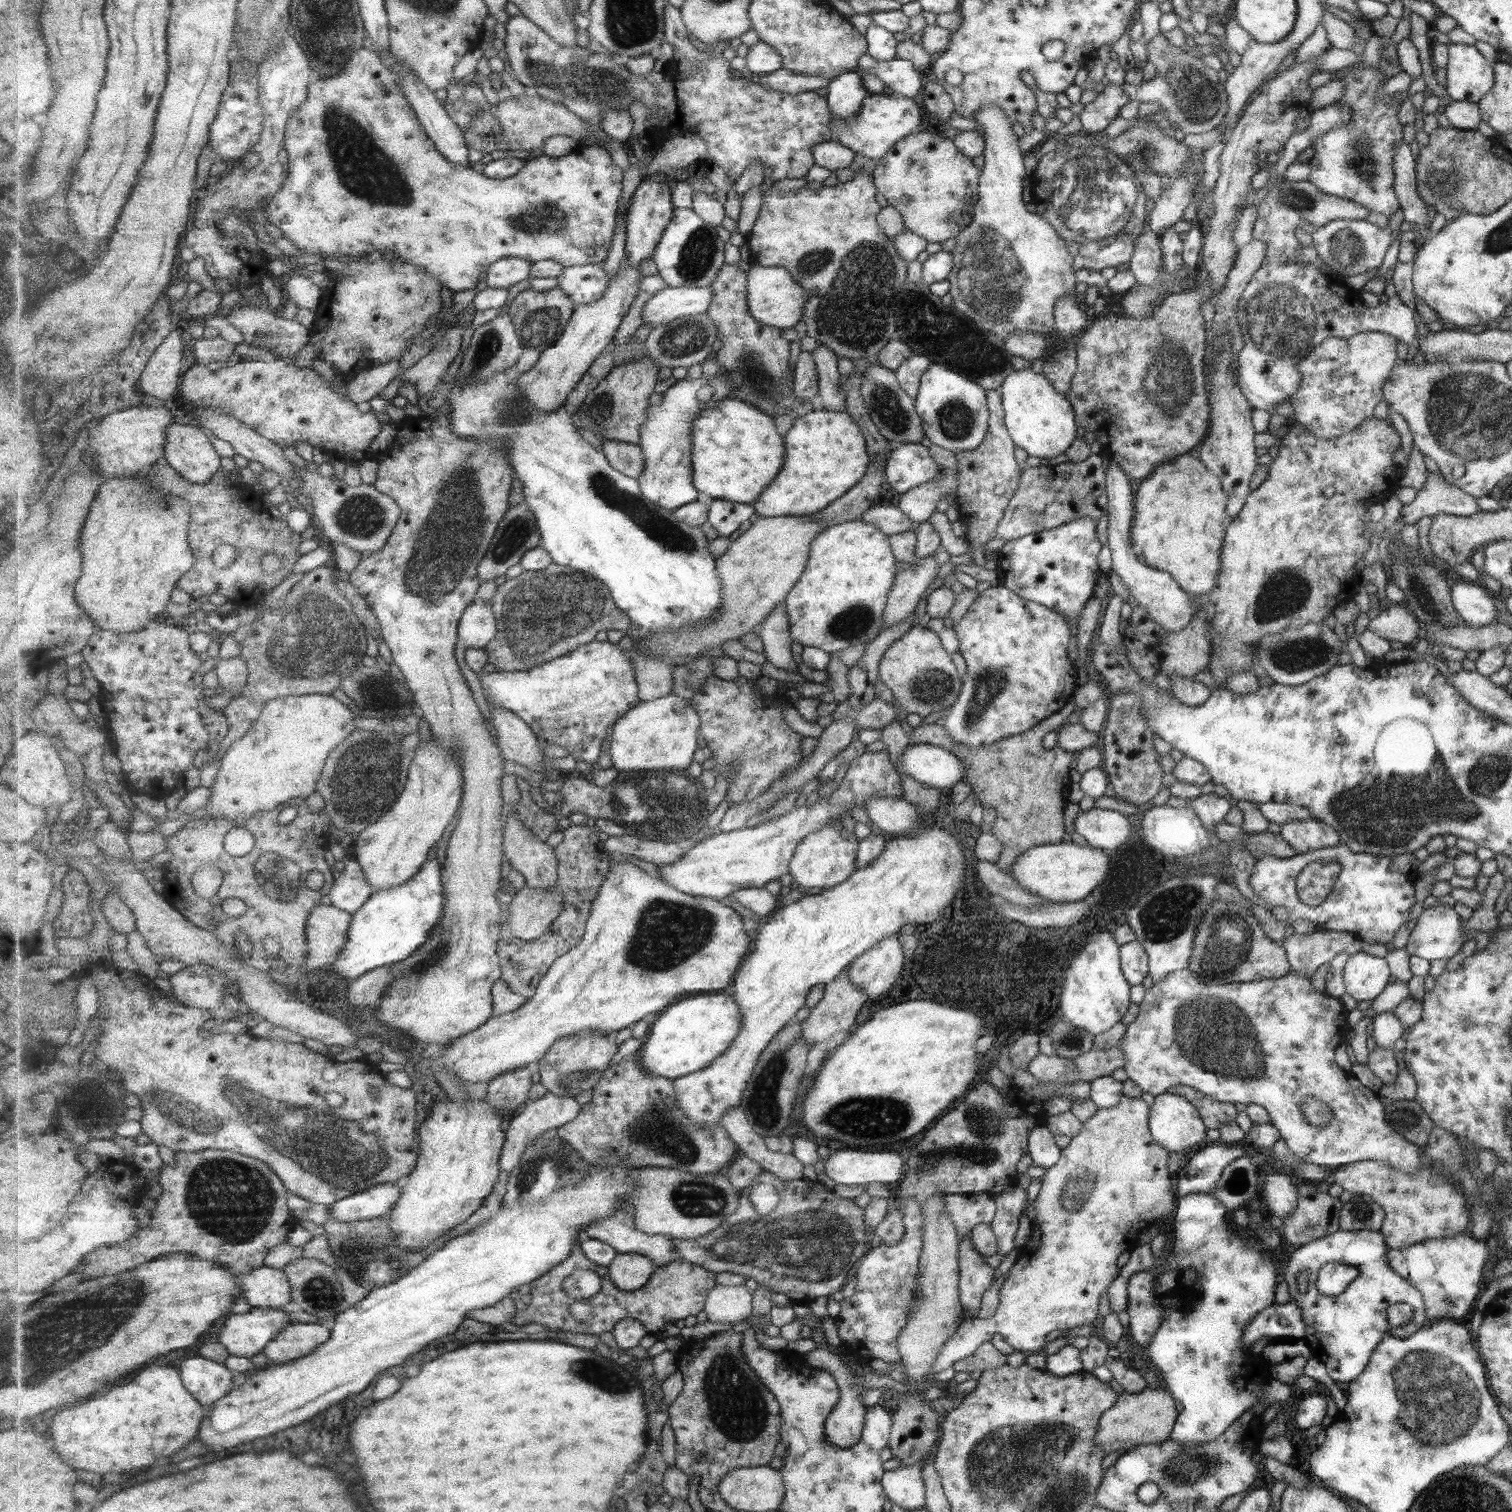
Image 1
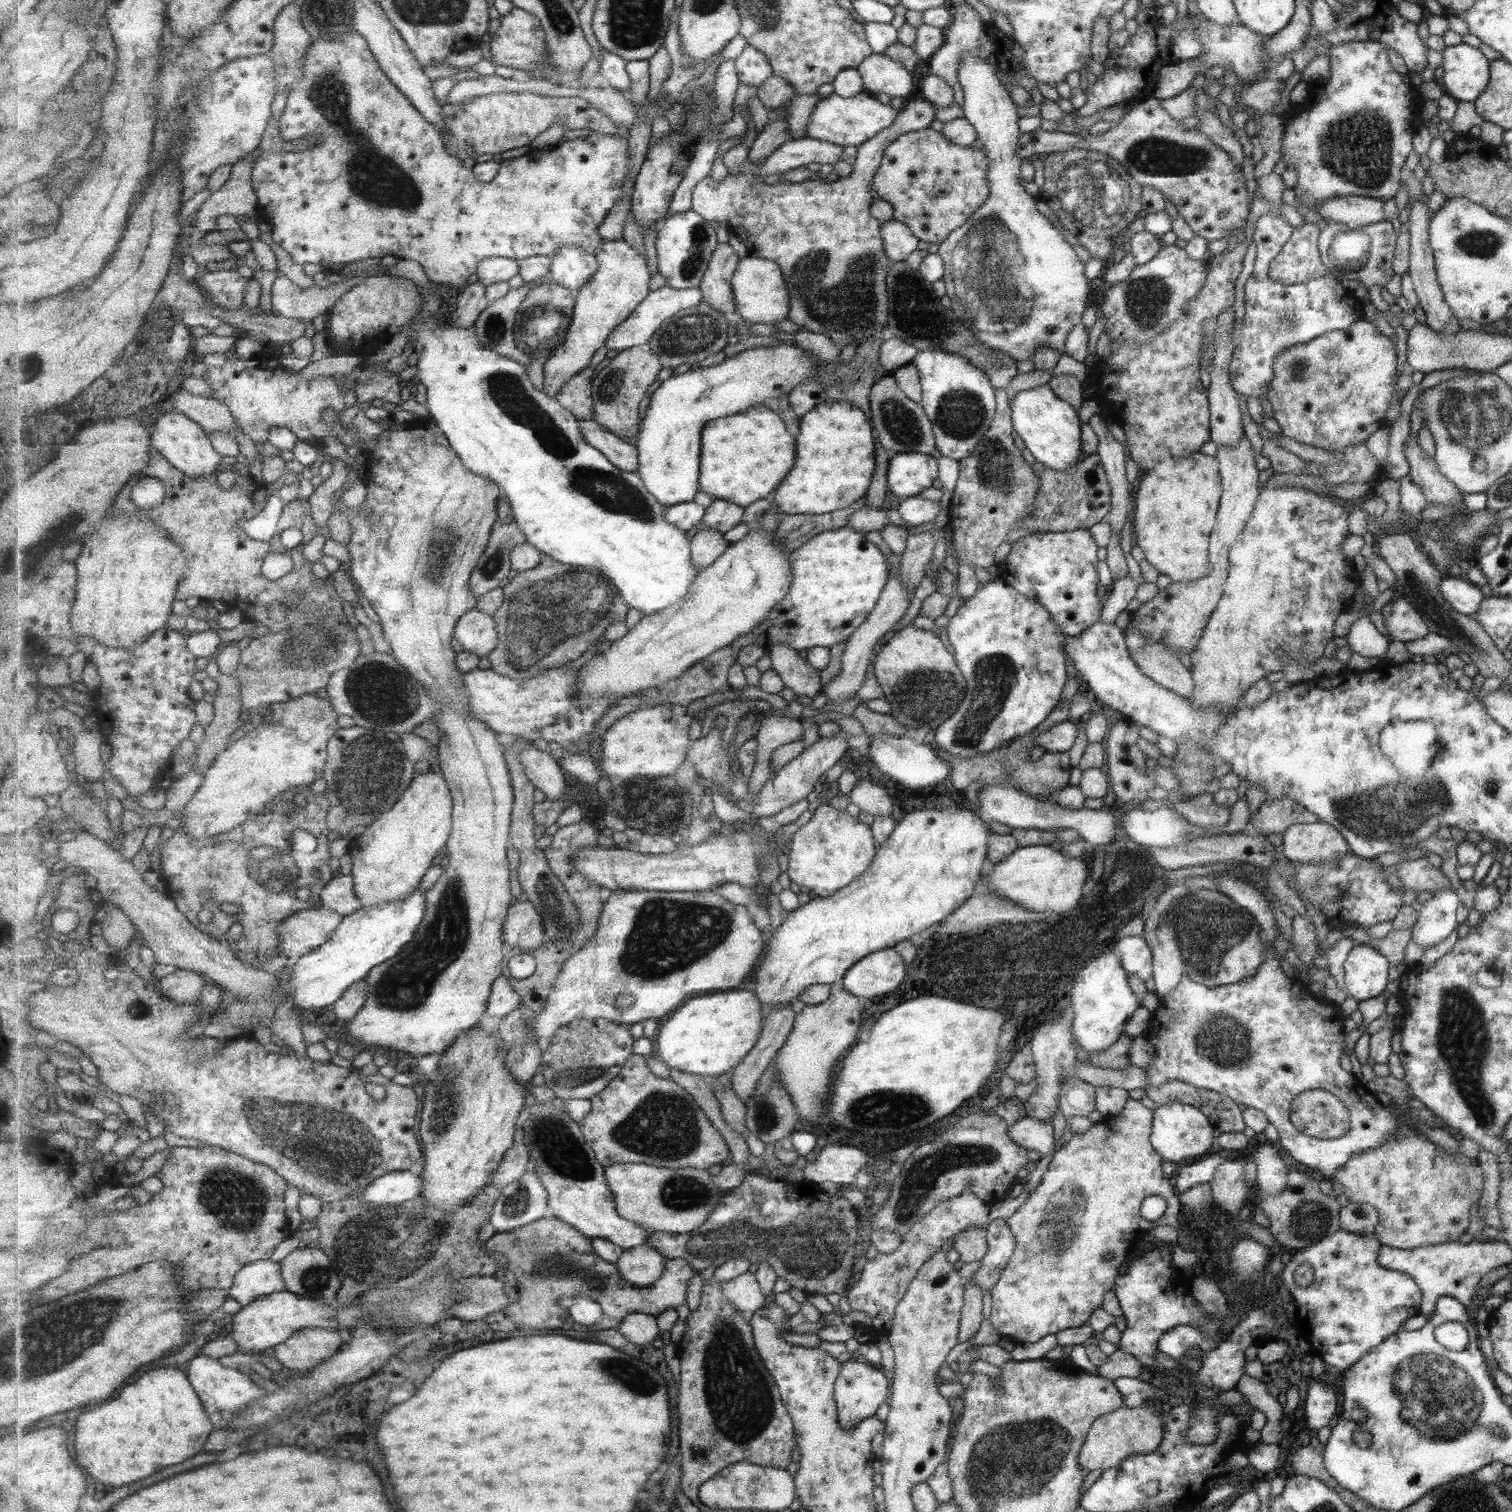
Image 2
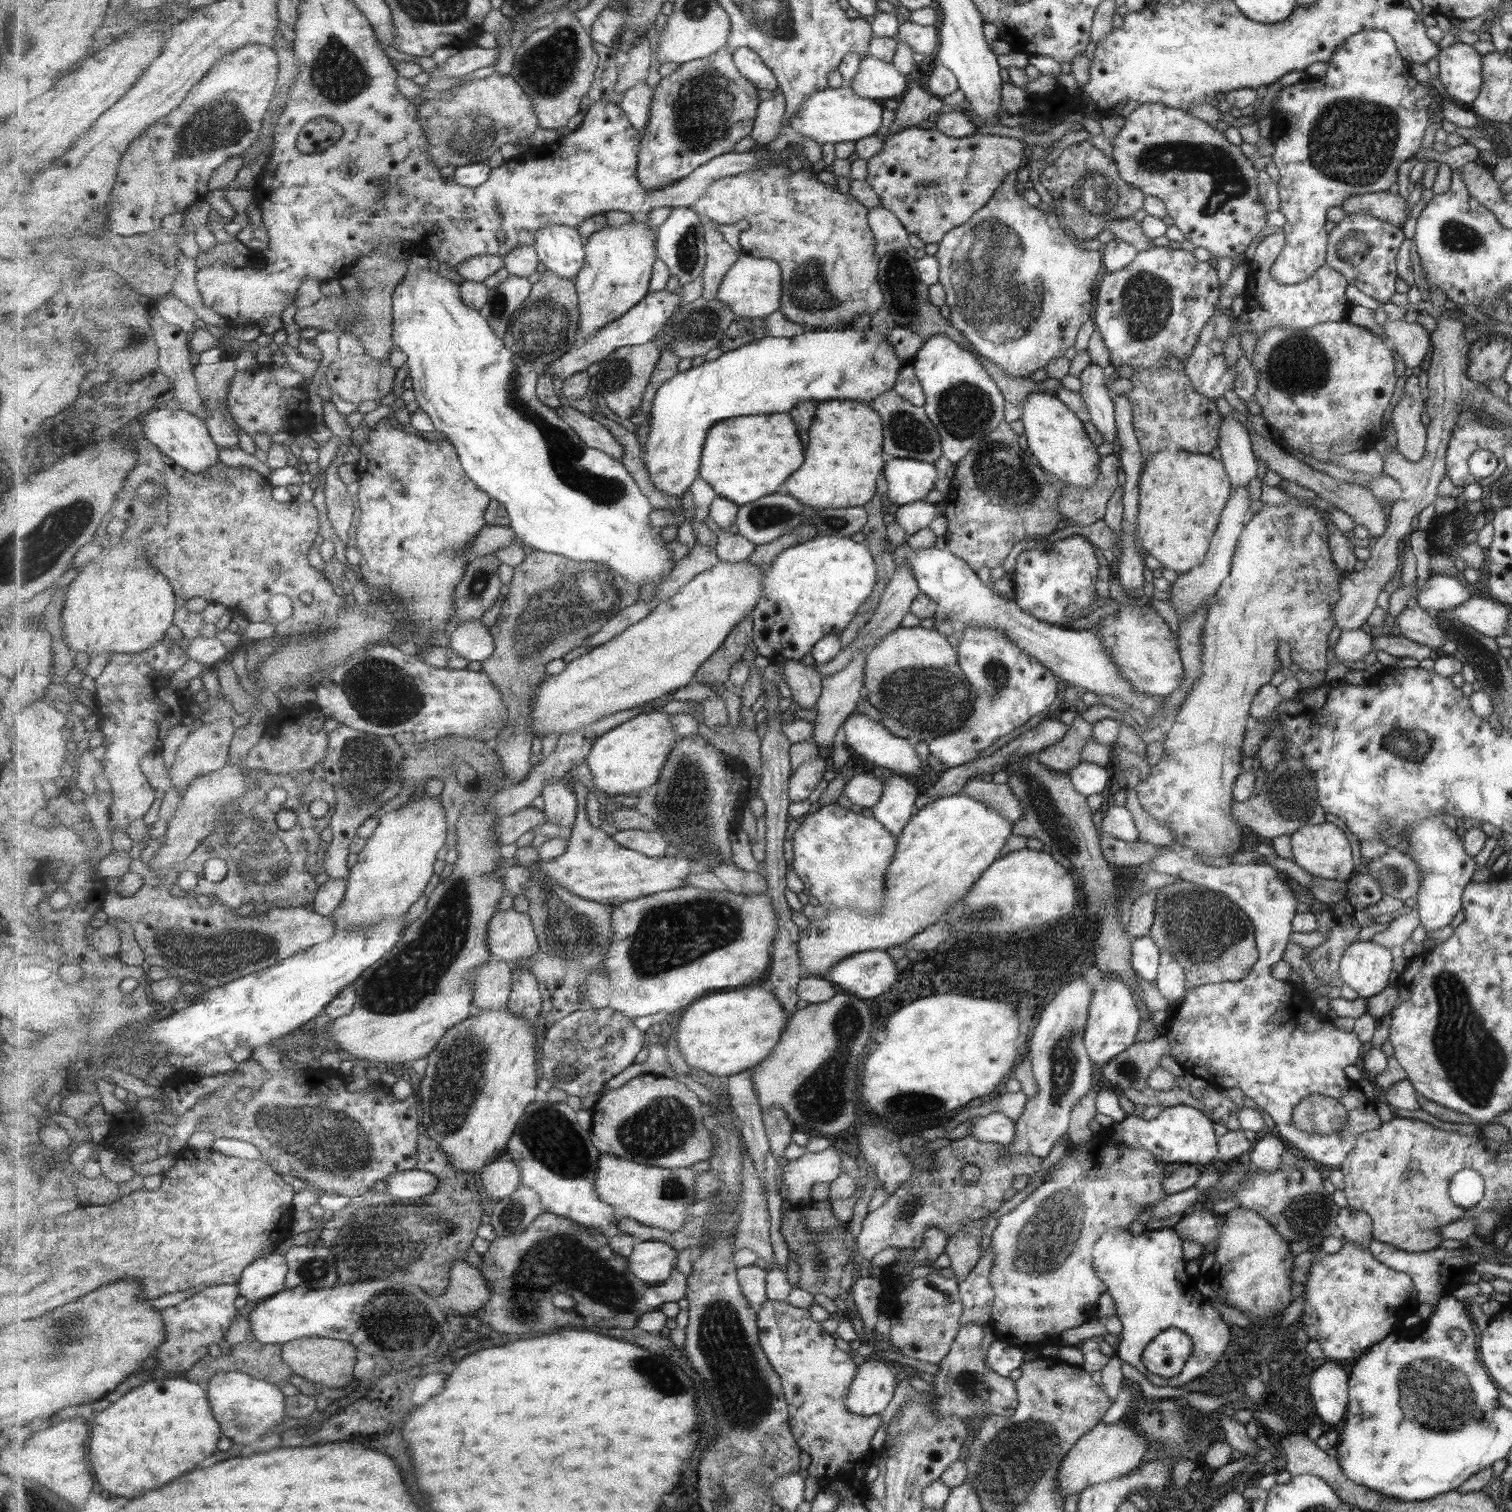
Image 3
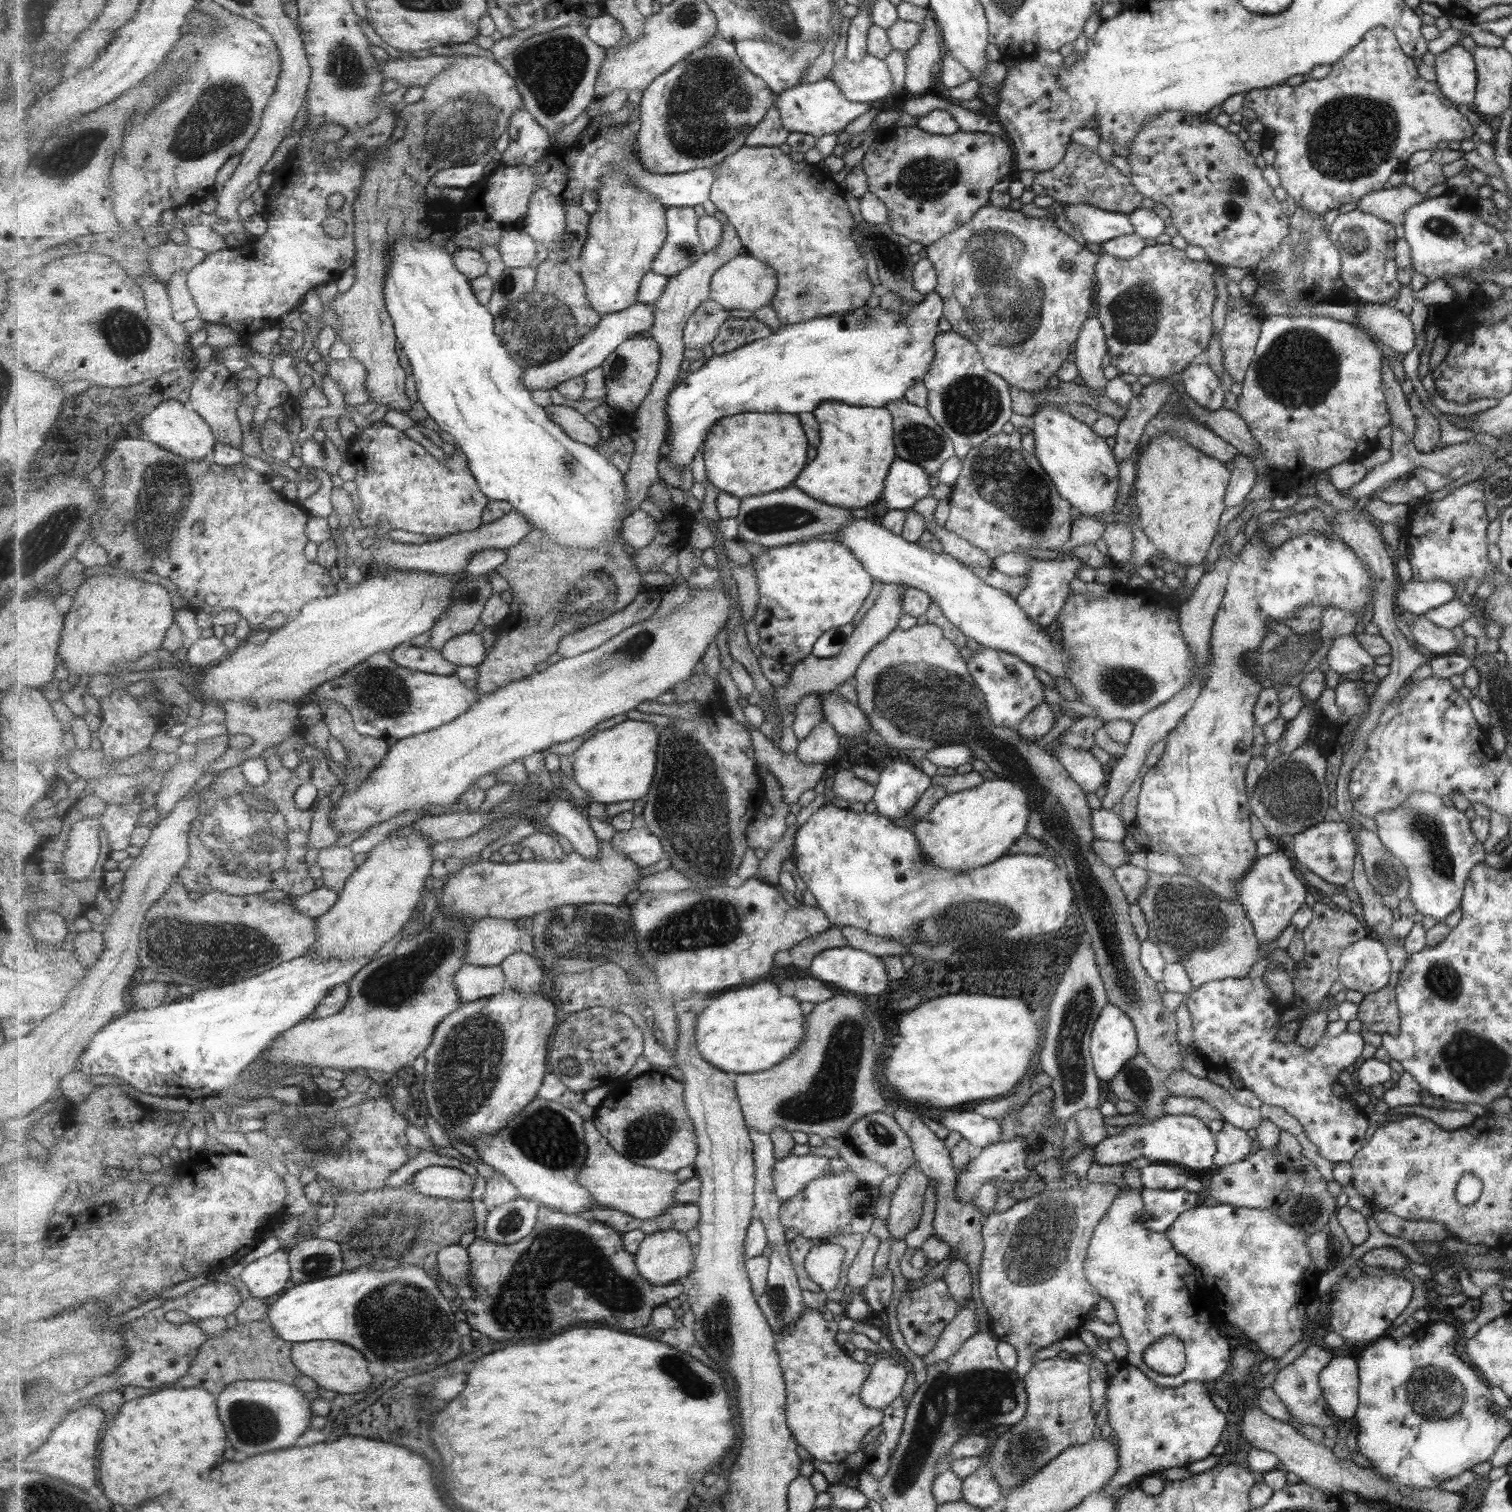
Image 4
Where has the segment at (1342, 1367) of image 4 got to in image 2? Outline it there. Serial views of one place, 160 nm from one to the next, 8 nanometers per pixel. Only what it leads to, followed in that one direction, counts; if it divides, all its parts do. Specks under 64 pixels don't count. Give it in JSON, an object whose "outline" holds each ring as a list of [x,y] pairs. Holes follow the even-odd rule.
{"outline":[[[1312,1379],[1308,1384],[1304,1403],[1305,1422],[1309,1428],[1323,1428],[1337,1410],[1337,1396],[1331,1386]]]}

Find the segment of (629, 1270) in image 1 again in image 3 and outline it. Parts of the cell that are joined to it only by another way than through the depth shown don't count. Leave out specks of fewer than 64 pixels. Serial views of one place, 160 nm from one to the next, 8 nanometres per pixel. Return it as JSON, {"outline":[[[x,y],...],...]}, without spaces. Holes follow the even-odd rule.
{"outline":[[[639,1241],[628,1259],[637,1278],[650,1285],[664,1283],[672,1276],[678,1252],[663,1241]]]}

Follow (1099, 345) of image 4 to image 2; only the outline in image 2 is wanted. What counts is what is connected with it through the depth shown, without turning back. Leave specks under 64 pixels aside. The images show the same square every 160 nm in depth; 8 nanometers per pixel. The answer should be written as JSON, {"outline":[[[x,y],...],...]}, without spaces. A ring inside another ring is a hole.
{"outline":[[[1101,414],[1091,415],[1086,423],[1097,436],[1098,445],[1094,453],[1099,456],[1105,469],[1112,496],[1112,507],[1102,521],[1110,526],[1111,532],[1119,535],[1125,515],[1130,510],[1129,500],[1133,499],[1130,496],[1131,491],[1129,493],[1127,491],[1125,481],[1124,447],[1111,436],[1111,432],[1107,428],[1108,422]]]}

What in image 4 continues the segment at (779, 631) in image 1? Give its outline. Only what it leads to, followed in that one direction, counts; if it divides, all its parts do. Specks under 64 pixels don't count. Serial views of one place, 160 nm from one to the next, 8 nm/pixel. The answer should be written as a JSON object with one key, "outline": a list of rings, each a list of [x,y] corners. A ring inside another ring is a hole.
{"outline":[[[813,693],[801,699],[795,706],[791,728],[797,741],[805,740],[822,721],[821,694]]]}

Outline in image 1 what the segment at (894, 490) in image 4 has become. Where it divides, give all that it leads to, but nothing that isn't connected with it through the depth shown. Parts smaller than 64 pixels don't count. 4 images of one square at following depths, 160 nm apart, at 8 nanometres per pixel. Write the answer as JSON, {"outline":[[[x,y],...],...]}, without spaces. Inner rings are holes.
{"outline":[[[899,443],[892,446],[883,473],[883,481],[901,495],[935,478],[937,462],[920,443]]]}

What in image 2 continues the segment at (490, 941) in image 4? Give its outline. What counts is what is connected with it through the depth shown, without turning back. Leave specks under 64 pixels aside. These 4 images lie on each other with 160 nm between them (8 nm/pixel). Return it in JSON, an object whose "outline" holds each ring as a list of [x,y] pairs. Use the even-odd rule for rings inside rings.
{"outline":[[[531,901],[515,902],[509,907],[508,918],[504,923],[506,948],[515,947],[522,952],[541,948],[547,941],[544,923],[545,920]]]}

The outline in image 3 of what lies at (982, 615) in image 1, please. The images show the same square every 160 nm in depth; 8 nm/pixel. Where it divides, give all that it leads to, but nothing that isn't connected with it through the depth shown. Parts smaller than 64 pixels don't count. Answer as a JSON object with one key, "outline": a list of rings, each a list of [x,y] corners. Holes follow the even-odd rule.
{"outline":[[[965,626],[957,647],[957,662],[971,685],[974,700],[972,700],[972,714],[960,728],[951,734],[934,737],[931,742],[927,743],[928,753],[939,760],[944,769],[971,762],[977,757],[980,750],[987,748],[999,736],[1025,724],[1031,716],[1035,716],[1035,714],[1039,716],[1039,712],[1045,710],[1057,696],[1057,682],[1055,682],[1053,672],[1041,666],[1029,654],[1017,649],[1013,643],[1009,643],[1007,636],[1003,635],[1003,631],[999,631],[999,629],[977,629],[976,626]]]}

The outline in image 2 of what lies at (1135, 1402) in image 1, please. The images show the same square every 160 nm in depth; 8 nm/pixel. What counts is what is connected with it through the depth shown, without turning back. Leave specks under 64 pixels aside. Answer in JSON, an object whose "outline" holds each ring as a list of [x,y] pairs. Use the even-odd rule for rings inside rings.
{"outline":[[[1140,1404],[1135,1408],[1121,1408],[1096,1418],[1080,1446],[1079,1465],[1082,1474],[1093,1470],[1107,1470],[1121,1464],[1124,1458],[1132,1454],[1149,1454],[1158,1448],[1163,1440],[1163,1424],[1160,1413],[1149,1404]]]}

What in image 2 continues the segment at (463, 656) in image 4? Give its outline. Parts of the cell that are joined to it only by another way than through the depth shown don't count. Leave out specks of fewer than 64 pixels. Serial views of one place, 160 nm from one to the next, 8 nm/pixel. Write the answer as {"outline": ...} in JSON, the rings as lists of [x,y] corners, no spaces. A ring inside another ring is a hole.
{"outline":[[[477,608],[460,618],[454,638],[463,646],[464,651],[477,654],[479,658],[488,658],[500,646],[493,615],[485,614]]]}

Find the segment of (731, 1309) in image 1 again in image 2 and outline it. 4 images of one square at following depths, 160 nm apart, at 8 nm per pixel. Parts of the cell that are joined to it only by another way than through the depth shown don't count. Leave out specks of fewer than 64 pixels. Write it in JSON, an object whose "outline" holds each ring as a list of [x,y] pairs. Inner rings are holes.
{"outline":[[[747,1271],[724,1283],[726,1297],[744,1314],[751,1316],[765,1306],[767,1295],[755,1272]]]}

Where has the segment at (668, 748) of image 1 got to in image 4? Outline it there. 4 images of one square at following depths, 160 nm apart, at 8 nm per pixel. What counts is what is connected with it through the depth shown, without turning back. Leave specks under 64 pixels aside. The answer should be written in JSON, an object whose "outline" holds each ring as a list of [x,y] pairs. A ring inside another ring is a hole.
{"outline":[[[626,719],[622,723],[597,732],[573,752],[575,782],[595,802],[615,804],[625,800],[647,798],[657,774],[657,749],[659,748],[660,727],[651,722]]]}

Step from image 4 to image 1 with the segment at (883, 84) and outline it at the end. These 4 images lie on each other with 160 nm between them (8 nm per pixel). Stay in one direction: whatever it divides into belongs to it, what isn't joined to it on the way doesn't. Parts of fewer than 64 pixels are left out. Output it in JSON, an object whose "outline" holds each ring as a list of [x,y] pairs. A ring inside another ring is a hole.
{"outline":[[[869,54],[859,58],[859,74],[866,72],[884,82],[886,91],[895,96],[911,98],[921,90],[921,76],[913,70],[912,62],[903,59],[874,59]]]}

